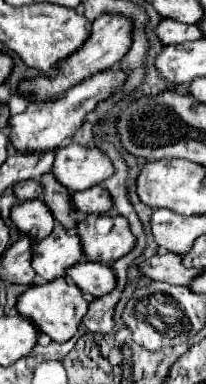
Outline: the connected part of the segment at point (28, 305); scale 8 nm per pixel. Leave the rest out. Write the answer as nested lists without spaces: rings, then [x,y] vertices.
[[[54,278],[52,282],[30,286],[26,292],[22,292],[18,296],[16,310],[32,324],[36,324],[40,332],[48,334],[54,342],[66,342],[76,334],[78,324],[88,310],[88,302],[82,298],[82,292],[72,282],[66,282],[64,278]]]

